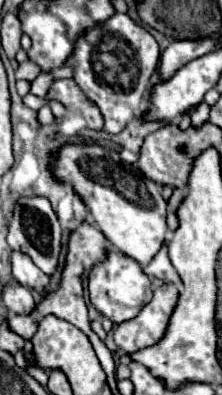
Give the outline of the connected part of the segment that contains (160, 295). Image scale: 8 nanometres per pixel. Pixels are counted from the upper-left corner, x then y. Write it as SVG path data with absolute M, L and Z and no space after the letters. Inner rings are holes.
M174 284L158 286L154 290L152 300L142 308L142 312L136 318L116 326L114 330L116 346L126 354L134 354L142 348L156 344L166 330L168 318L176 302L178 302L178 290Z

